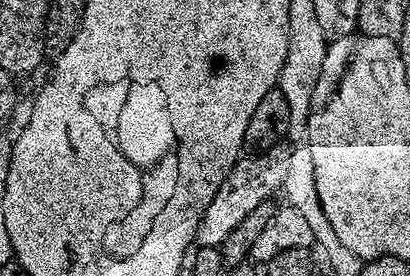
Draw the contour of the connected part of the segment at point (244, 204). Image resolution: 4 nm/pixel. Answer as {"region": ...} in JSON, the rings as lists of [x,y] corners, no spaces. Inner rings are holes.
{"region":[[[279,145],[269,147],[266,151],[247,154],[239,158],[238,163],[228,173],[228,177],[216,189],[216,197],[208,205],[204,217],[194,234],[194,243],[198,247],[216,247],[221,248],[224,237],[256,209],[256,205],[273,200],[282,189],[282,182],[288,173],[288,161],[290,160],[290,147]]]}

